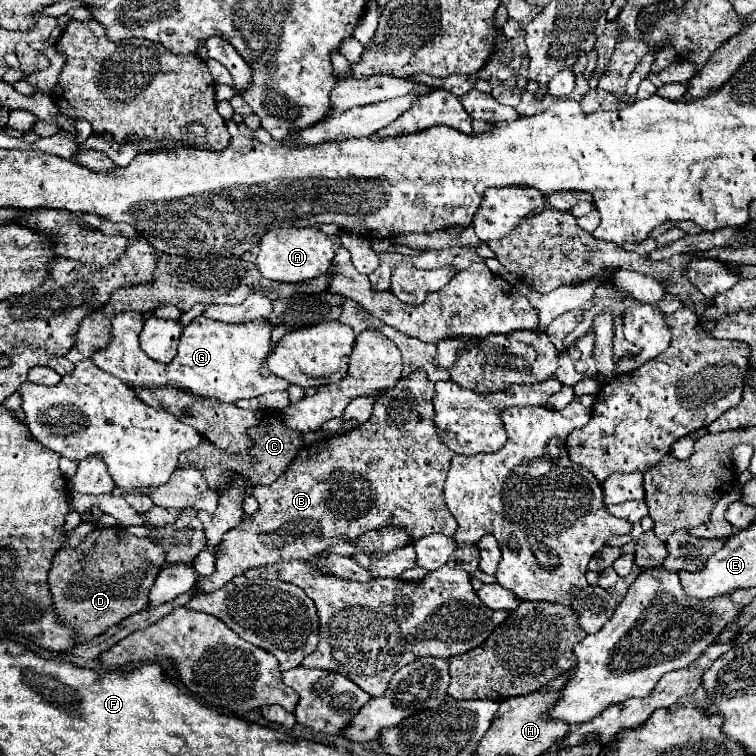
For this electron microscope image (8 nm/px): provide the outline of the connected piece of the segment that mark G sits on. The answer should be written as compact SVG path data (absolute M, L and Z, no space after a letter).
M128 311L120 313L112 319L112 333L110 333L110 343L94 351L90 355L90 361L106 371L112 373L114 377L122 379L130 387L138 385L172 385L178 389L188 389L194 395L204 395L204 397L216 397L220 401L234 403L238 399L250 399L250 397L260 397L270 391L284 391L288 387L288 381L268 375L264 377L260 373L262 361L266 359L270 351L270 323L266 321L252 321L244 325L230 325L230 323L220 323L212 321L204 315L192 319L182 335L180 335L180 345L174 361L168 365L156 363L150 359L138 343L138 335L144 325L144 313L138 311Z

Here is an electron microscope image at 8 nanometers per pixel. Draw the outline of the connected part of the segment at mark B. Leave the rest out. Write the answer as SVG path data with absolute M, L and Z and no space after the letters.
M422 369L414 371L412 375L400 379L392 391L386 391L374 401L372 417L364 425L352 429L350 433L304 445L304 451L296 455L296 459L272 485L254 487L252 495L260 503L260 509L250 517L244 515L240 525L224 533L216 551L216 571L210 577L196 579L194 595L212 593L224 587L232 577L244 575L252 567L276 565L290 559L310 561L312 557L328 551L332 545L356 539L356 535L362 535L374 527L408 527L408 535L412 535L414 541L432 533L452 537L456 531L456 521L444 507L442 487L450 461L456 453L448 449L444 441L440 441L436 429L432 427L432 393L434 383L428 381L426 373Z

